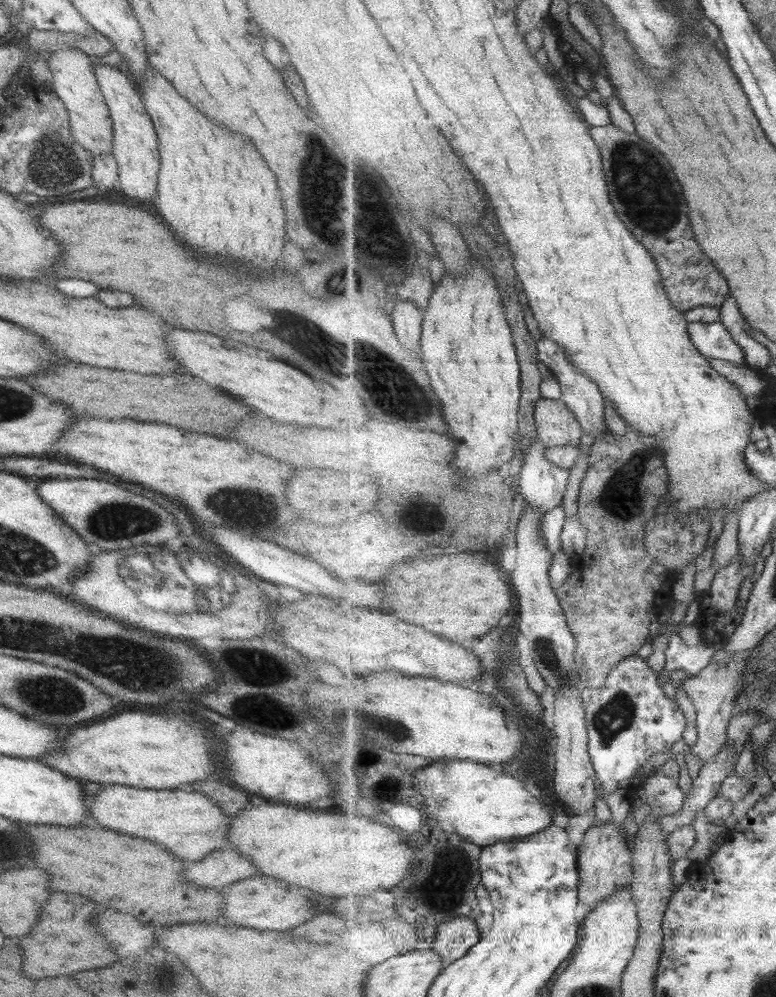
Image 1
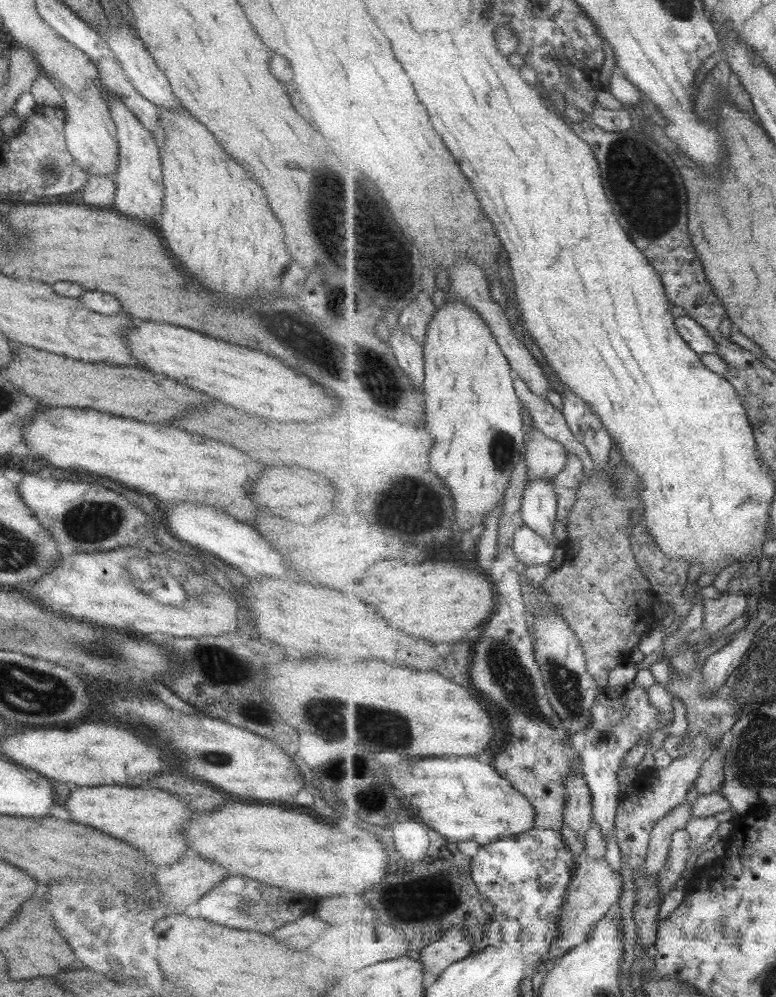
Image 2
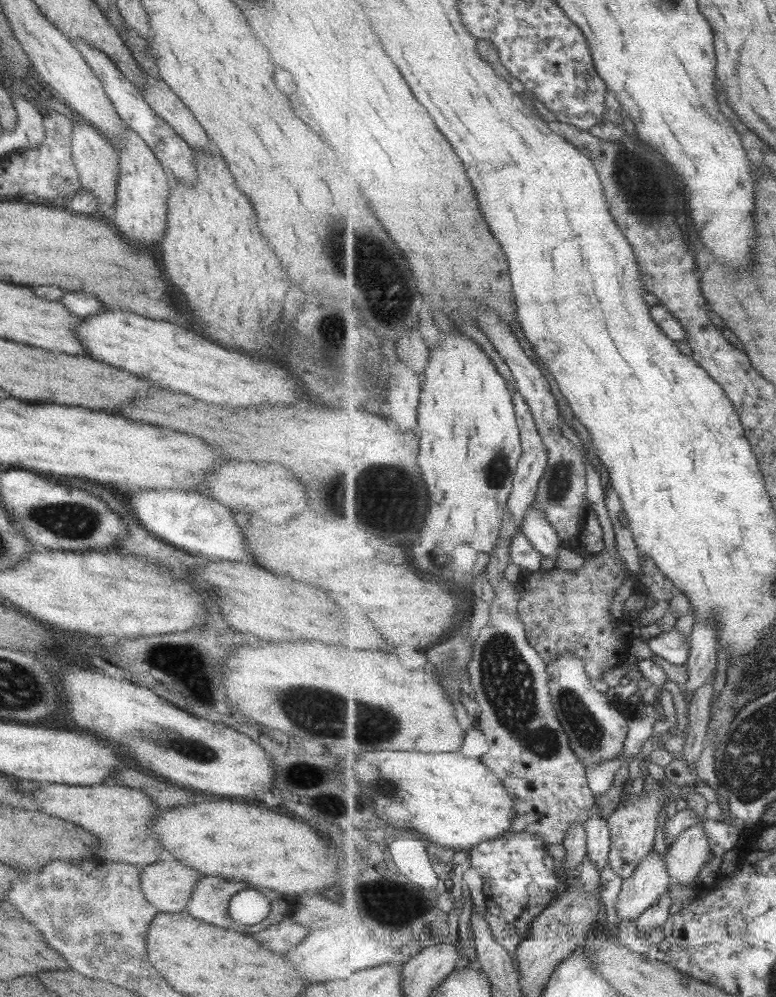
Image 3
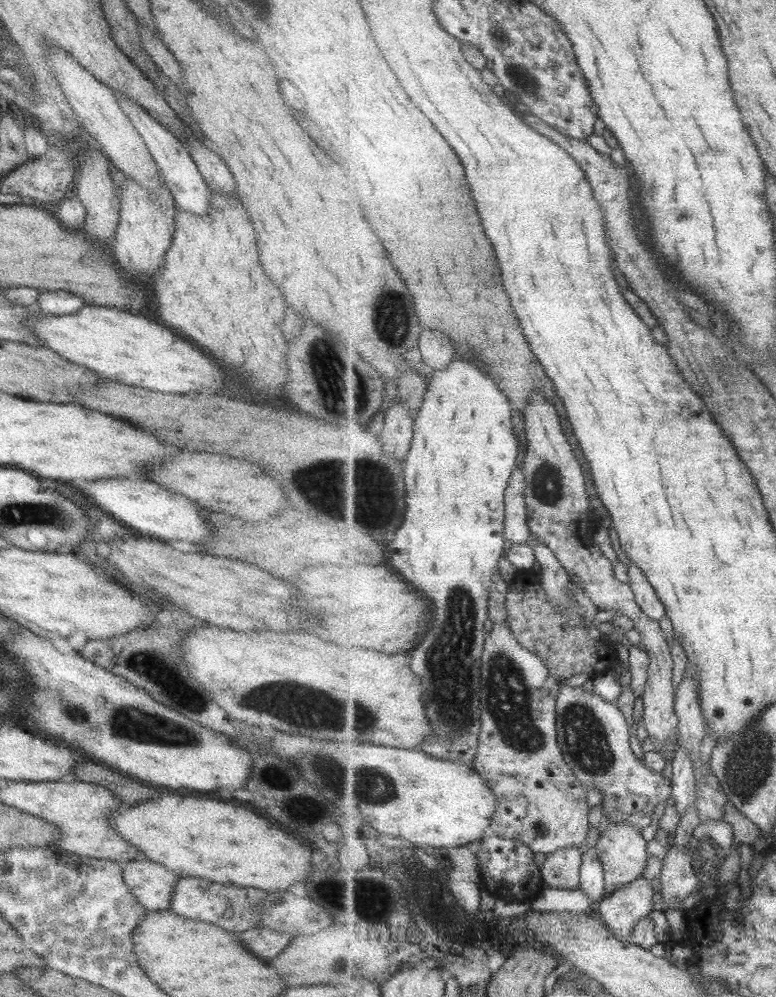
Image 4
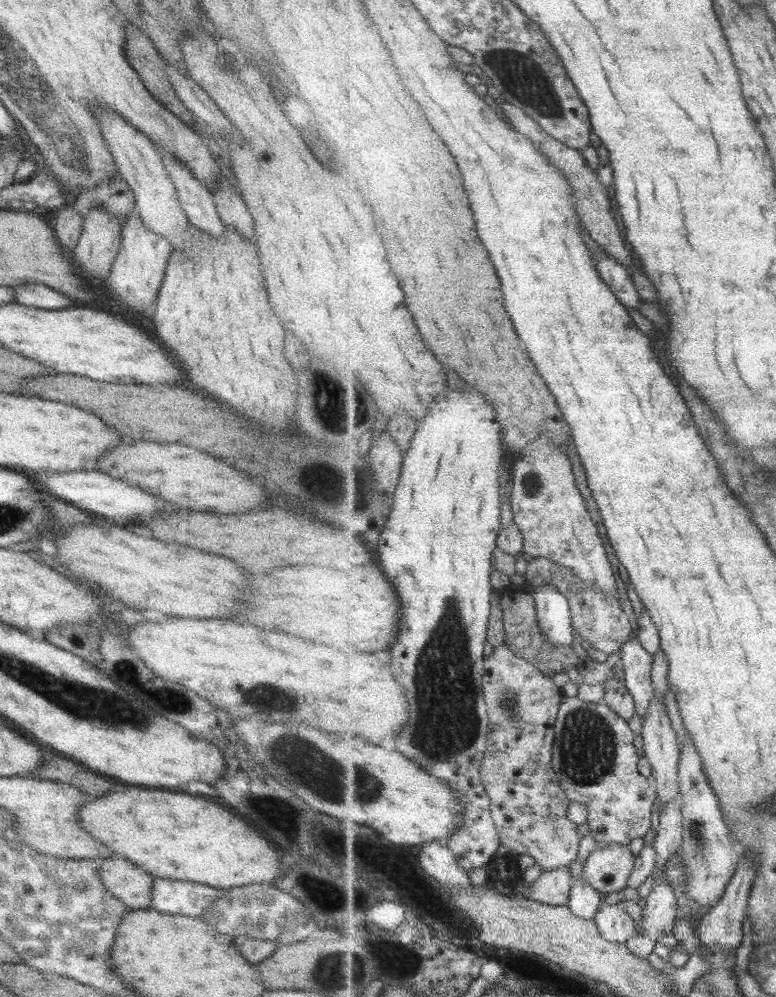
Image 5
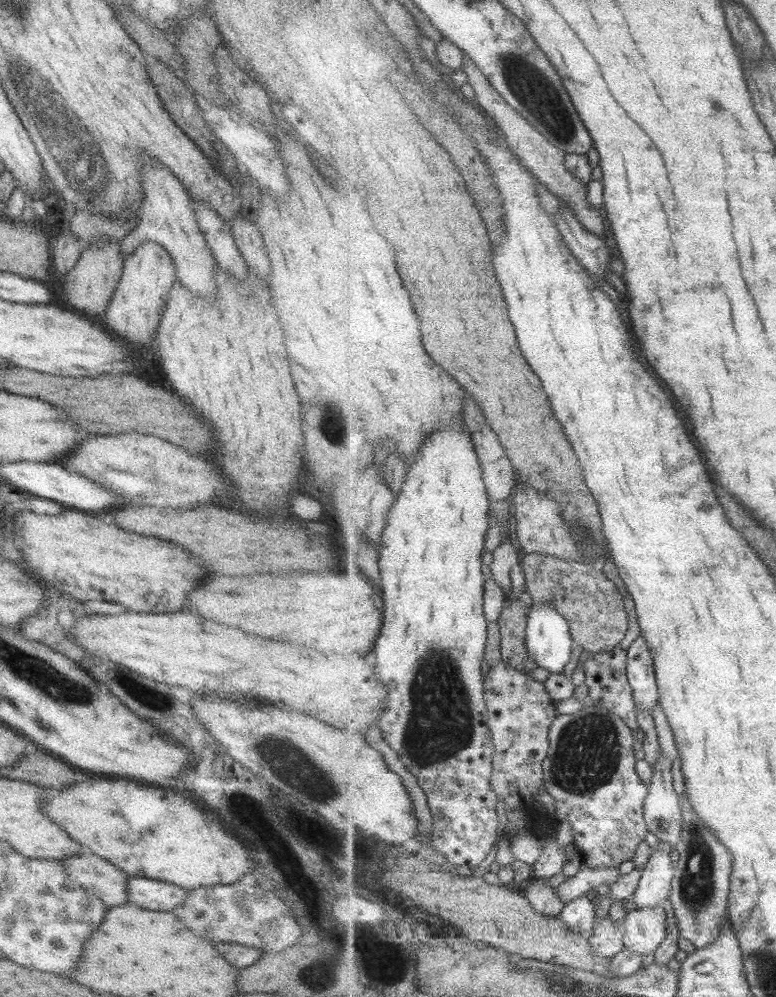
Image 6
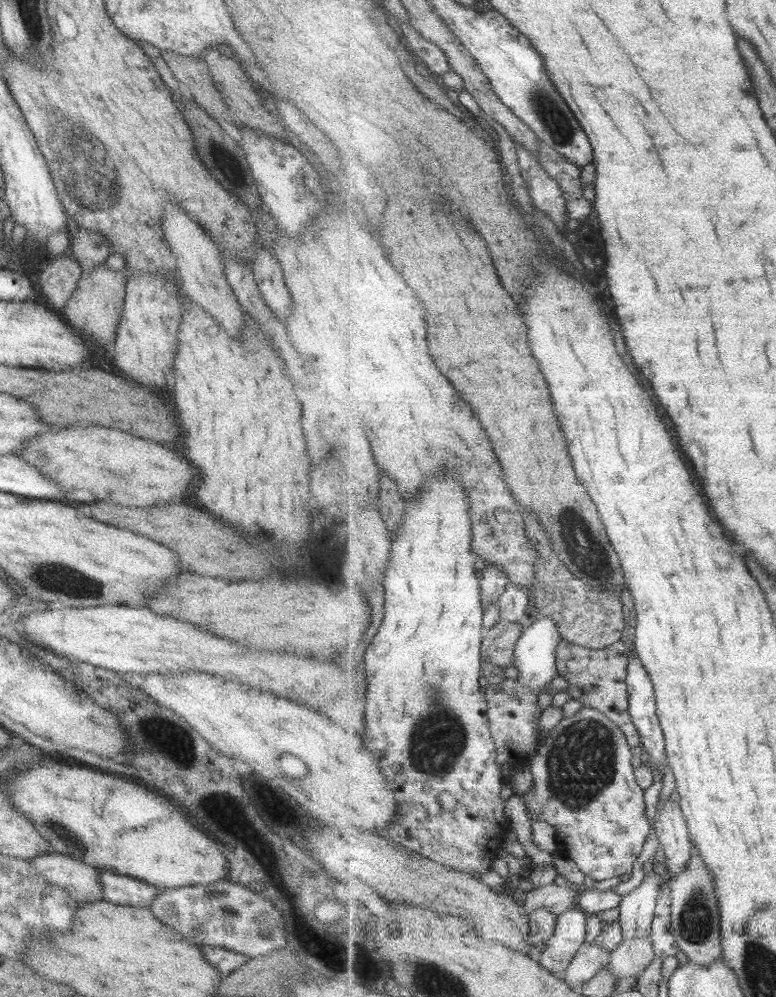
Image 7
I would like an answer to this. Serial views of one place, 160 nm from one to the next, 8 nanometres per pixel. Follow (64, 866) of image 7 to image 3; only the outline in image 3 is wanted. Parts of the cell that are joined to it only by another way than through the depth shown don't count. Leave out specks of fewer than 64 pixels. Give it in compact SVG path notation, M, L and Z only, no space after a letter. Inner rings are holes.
M177 860L155 862L155 864L141 868L139 886L141 886L141 892L145 895L145 900L159 913L176 913L183 910L192 895L193 885L201 876L203 874L198 870L195 872L192 868L185 868Z

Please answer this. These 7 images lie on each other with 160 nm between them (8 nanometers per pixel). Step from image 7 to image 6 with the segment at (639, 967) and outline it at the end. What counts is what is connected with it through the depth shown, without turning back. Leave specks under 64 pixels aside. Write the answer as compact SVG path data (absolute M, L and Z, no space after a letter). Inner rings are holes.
M665 906L633 909L625 916L624 948L641 956L649 956L663 944L668 935Z

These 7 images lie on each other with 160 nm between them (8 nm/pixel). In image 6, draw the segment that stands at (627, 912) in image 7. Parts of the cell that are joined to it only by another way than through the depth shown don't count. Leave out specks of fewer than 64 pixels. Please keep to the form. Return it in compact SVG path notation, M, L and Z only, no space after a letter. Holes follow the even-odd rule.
M659 842L657 850L644 865L639 886L633 896L636 908L657 908L670 900L672 880L677 865L671 860L673 847L667 842Z

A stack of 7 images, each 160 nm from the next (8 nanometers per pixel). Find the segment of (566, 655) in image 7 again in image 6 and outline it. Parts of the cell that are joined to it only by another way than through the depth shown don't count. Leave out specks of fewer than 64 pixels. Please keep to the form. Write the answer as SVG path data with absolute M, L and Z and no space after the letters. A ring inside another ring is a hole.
M629 593L623 596L623 602L625 602L627 618L629 618L629 630L627 630L625 638L610 651L603 651L600 653L583 651L579 657L578 663L584 669L584 684L588 687L588 694L593 698L594 704L597 707L609 710L609 712L613 714L617 714L628 724L631 731L637 732L637 730L640 730L637 718L638 707L636 699L634 698L632 686L628 681L628 650L638 638L642 637L642 628L638 621L636 605L634 604L632 595Z

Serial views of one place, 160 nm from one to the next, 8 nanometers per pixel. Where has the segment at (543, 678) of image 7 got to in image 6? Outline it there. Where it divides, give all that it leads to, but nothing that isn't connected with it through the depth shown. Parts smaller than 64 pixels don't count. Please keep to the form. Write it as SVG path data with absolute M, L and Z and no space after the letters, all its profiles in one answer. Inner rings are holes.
M532 604L528 615L527 645L529 654L536 659L536 663L549 673L562 673L571 660L572 639L569 621L553 608L552 604Z

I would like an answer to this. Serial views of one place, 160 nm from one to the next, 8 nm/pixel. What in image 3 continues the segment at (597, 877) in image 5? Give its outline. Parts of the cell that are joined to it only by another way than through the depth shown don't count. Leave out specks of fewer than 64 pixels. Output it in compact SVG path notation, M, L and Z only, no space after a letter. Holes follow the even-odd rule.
M666 781L651 783L636 798L630 796L607 819L612 833L612 850L608 866L622 879L635 874L636 868L641 864L641 861L647 855L653 853L655 836L657 836L657 828L659 828L657 820L659 820L661 808L663 808L663 792L667 789L666 784L668 784Z

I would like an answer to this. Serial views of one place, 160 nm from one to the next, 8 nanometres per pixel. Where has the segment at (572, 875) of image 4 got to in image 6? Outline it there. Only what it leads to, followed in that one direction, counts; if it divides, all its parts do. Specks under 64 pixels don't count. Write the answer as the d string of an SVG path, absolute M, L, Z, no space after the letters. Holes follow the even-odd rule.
M531 876L530 879L523 884L521 892L541 914L560 916L566 905L558 892L556 892L556 888L552 888L549 885L545 886L542 878Z

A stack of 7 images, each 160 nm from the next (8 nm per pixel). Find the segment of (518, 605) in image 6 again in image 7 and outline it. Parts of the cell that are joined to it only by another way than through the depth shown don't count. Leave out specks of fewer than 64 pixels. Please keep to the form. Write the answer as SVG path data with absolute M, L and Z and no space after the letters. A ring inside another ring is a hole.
M501 619L493 628L484 629L482 654L484 662L492 662L501 668L516 664L516 646L524 629L521 624Z

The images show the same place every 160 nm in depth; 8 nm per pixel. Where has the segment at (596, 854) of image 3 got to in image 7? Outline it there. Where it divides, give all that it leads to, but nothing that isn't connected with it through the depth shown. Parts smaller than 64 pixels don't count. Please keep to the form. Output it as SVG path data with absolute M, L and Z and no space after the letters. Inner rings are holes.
M575 906L558 916L555 934L548 941L546 949L537 956L547 970L558 976L565 974L575 955L585 944L588 915Z

